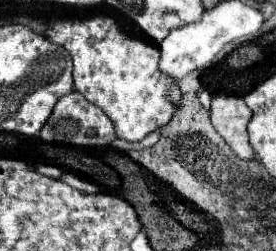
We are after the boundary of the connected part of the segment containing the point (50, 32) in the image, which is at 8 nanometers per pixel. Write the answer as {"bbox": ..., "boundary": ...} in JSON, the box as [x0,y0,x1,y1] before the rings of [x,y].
{"bbox":[45,17,183,141],"boundary":[[[89,17],[89,19],[51,19],[45,29],[45,39],[55,45],[61,45],[71,53],[73,59],[73,85],[79,93],[87,97],[93,105],[103,109],[107,117],[111,117],[117,137],[125,141],[141,141],[149,133],[163,129],[175,115],[175,105],[181,105],[183,93],[179,83],[159,71],[159,49],[143,39],[135,39],[119,29],[113,17]]]}

